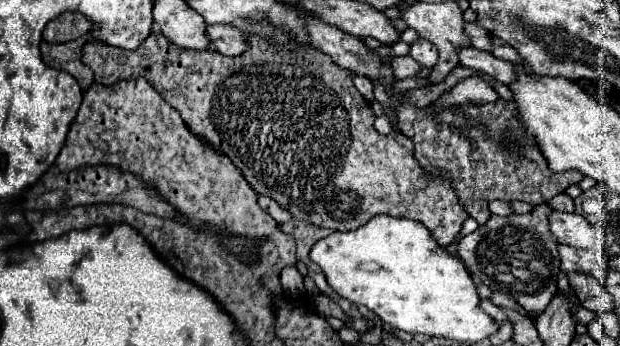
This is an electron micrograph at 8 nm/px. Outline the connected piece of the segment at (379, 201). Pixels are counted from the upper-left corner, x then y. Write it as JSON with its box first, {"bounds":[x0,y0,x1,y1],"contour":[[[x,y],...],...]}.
{"bounds":[81,20,467,246],"contour":[[[237,20],[237,28],[241,28],[245,32],[245,36],[249,36],[249,50],[245,50],[241,56],[221,56],[213,48],[205,48],[205,50],[179,48],[179,46],[171,44],[155,28],[149,34],[149,38],[137,50],[125,50],[125,48],[117,48],[117,46],[105,44],[105,42],[89,42],[83,48],[83,58],[81,60],[85,60],[85,64],[89,64],[89,68],[93,70],[95,82],[105,84],[105,86],[113,86],[113,84],[117,84],[121,80],[131,78],[131,76],[143,76],[161,94],[161,98],[169,106],[173,106],[175,110],[181,112],[183,120],[189,124],[189,128],[191,128],[193,134],[197,134],[205,142],[209,142],[213,148],[221,150],[225,156],[229,156],[229,160],[241,170],[241,174],[245,176],[245,180],[251,184],[251,188],[257,194],[263,194],[263,196],[269,196],[269,198],[277,200],[277,204],[281,208],[289,210],[293,218],[309,220],[315,226],[323,226],[323,228],[331,228],[331,230],[355,230],[355,228],[367,224],[367,220],[371,220],[373,216],[387,214],[387,216],[395,216],[395,218],[413,218],[413,220],[421,222],[431,232],[431,236],[437,238],[437,244],[439,246],[447,246],[447,244],[451,244],[455,240],[455,236],[459,234],[459,230],[461,230],[467,214],[461,208],[461,204],[457,202],[457,196],[455,196],[453,188],[449,184],[445,184],[443,180],[431,180],[423,172],[423,168],[417,164],[417,160],[413,156],[413,142],[407,136],[403,136],[401,132],[391,132],[389,136],[381,136],[381,134],[375,132],[375,128],[373,128],[375,116],[371,112],[371,106],[357,92],[357,88],[351,82],[351,74],[347,70],[343,70],[337,64],[333,64],[333,60],[327,54],[319,52],[317,48],[303,48],[303,46],[299,46],[295,50],[287,50],[287,48],[281,48],[281,46],[271,44],[267,38],[249,32],[249,20],[247,22],[245,20]]]}

